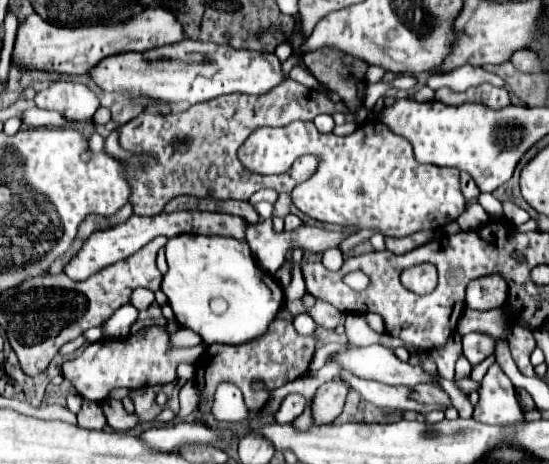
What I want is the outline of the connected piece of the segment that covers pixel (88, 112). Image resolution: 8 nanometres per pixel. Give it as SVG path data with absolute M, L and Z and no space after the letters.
M53 82L49 88L37 92L35 104L39 108L55 110L71 122L87 122L99 108L99 98L95 92L79 82Z

